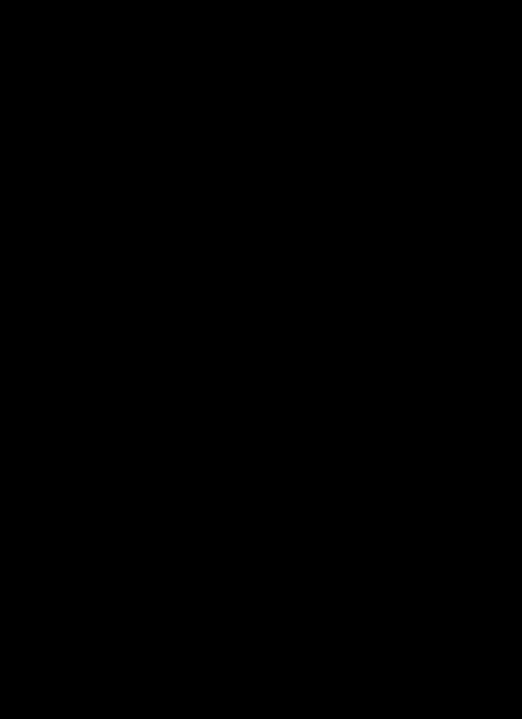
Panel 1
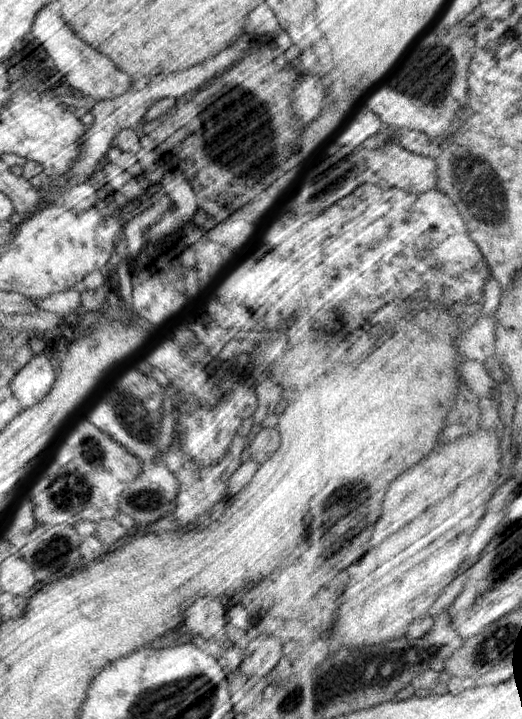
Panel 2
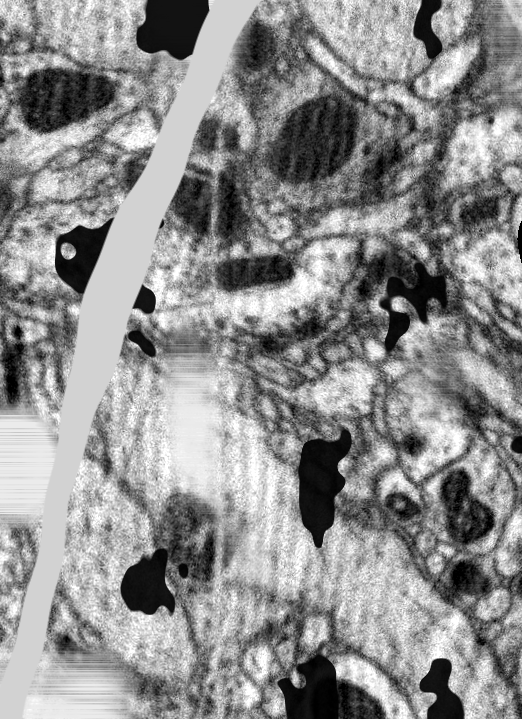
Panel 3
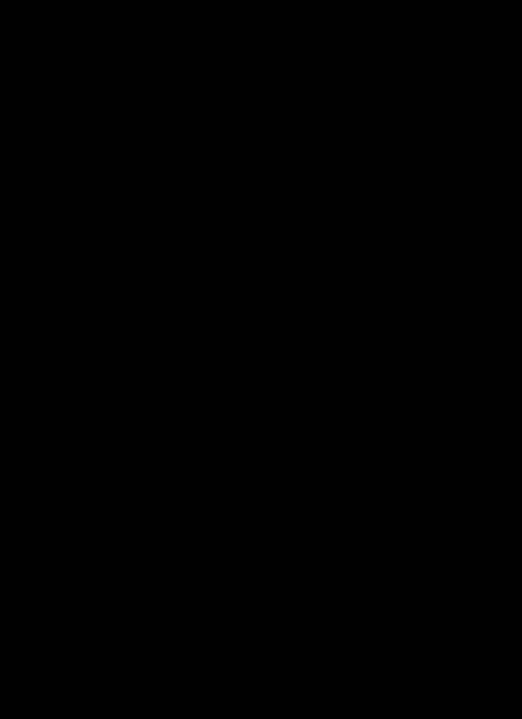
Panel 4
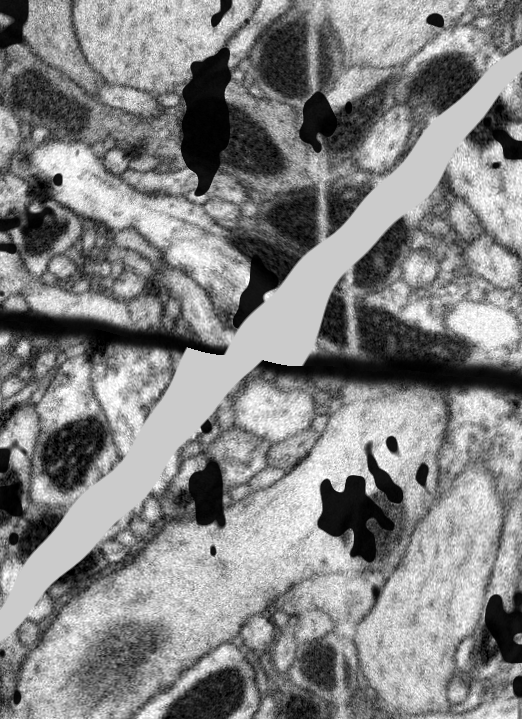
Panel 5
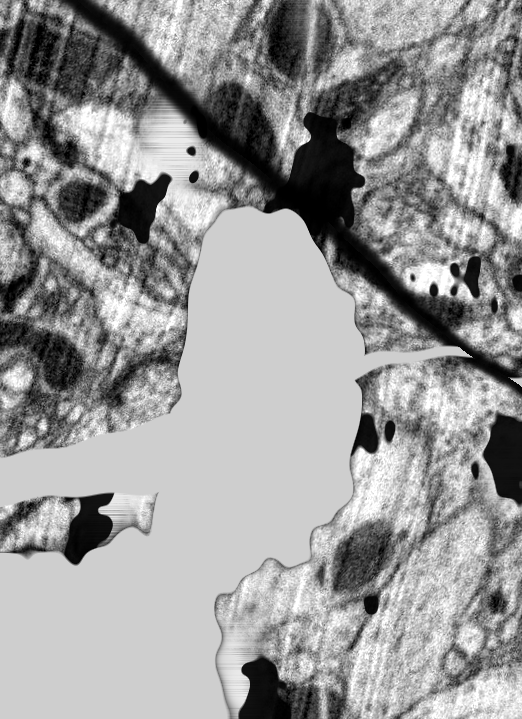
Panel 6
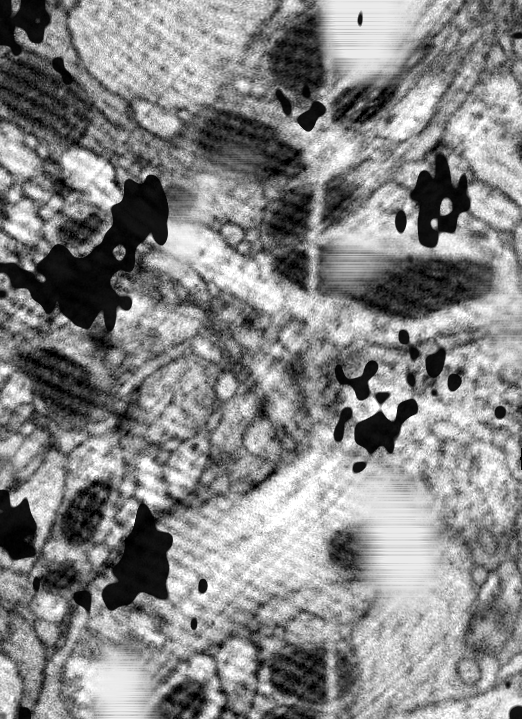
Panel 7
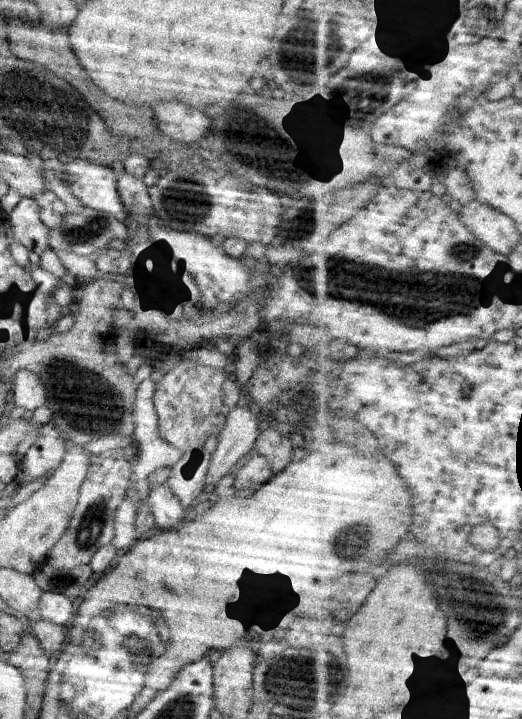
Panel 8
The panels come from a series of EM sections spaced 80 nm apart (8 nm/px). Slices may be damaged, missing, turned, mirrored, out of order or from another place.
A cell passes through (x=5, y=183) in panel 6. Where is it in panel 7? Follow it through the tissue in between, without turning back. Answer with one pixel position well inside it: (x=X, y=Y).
(x=21, y=221)

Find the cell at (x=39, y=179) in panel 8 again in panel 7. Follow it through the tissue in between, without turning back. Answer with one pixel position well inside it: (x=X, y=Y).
(x=6, y=140)

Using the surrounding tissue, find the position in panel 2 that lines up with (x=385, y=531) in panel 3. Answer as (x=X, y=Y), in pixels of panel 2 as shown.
(x=162, y=529)

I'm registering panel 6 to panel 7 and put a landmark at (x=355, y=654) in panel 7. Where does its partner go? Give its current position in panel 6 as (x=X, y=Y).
(x=346, y=683)

